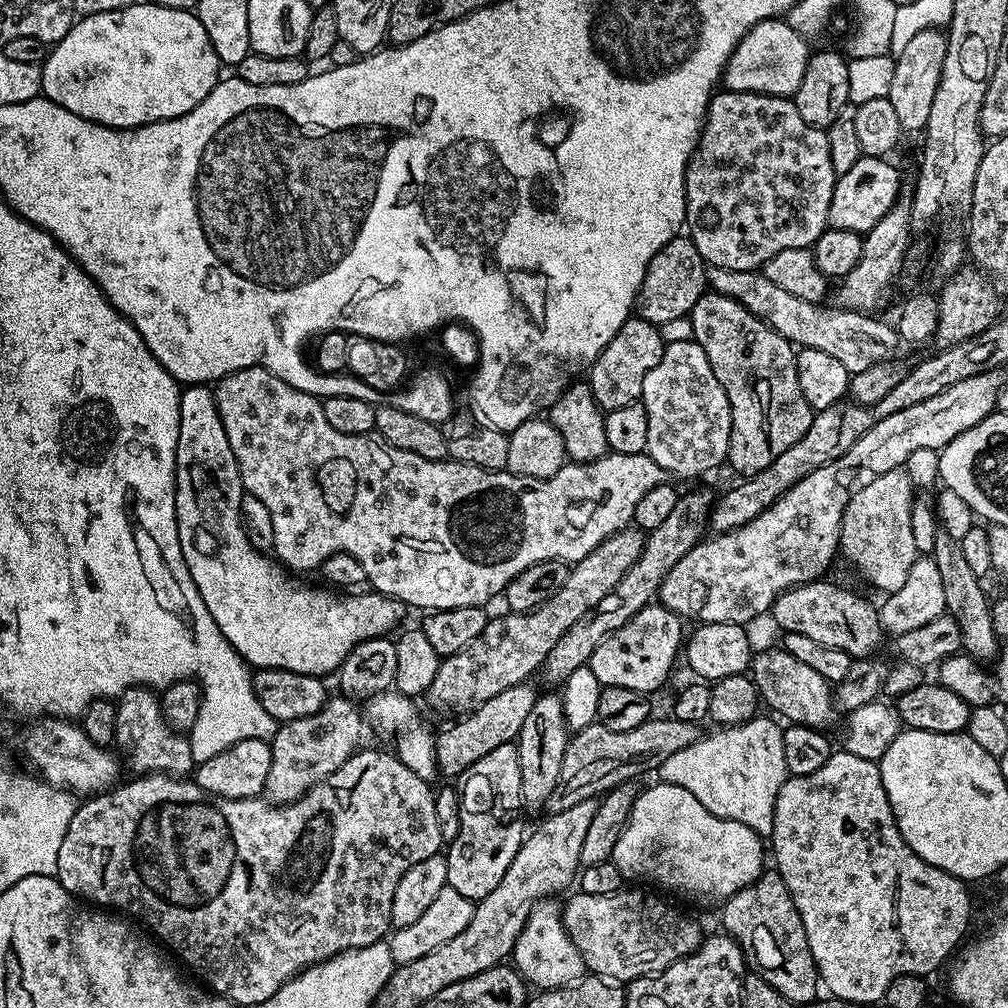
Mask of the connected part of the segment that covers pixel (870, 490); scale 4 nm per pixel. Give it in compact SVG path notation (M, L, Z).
M898 468L865 481L853 491L842 514L839 551L874 587L887 594L906 582L918 555L914 530L910 530L914 487L906 472Z

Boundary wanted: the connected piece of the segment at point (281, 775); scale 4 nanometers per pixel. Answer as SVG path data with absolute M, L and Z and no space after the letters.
M343 694L333 695L318 714L283 721L270 737L270 774L266 774L263 795L277 806L293 804L358 751L363 732L366 732L366 720L361 709Z

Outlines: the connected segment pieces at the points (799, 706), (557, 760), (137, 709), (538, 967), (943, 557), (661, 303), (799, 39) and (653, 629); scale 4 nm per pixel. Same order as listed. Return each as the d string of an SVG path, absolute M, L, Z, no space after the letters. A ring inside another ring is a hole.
M783 647L757 651L752 657L750 675L760 692L760 699L777 712L777 717L785 716L792 724L804 724L807 728L827 729L827 724L838 716L834 703L834 692L822 674L810 670L798 658L793 658Z
M537 695L534 706L530 706L530 714L526 714L526 722L522 722L522 730L515 741L518 750L518 762L522 770L523 807L541 808L547 805L550 794L558 782L558 774L562 770L562 758L566 754L566 746L570 739L570 729L564 717L563 702L559 695Z
M127 688L119 696L116 704L115 743L124 747L122 760L127 771L129 768L132 774L163 774L188 778L193 775L198 764L192 753L191 739L169 726L164 711L160 708L160 696L150 688Z
M552 898L539 900L534 910L530 910L530 918L522 934L518 934L510 957L524 983L536 990L568 988L584 979L586 975L582 954L578 946L574 946L574 942L568 937L568 931L564 929L561 905L555 904L556 902Z
M942 530L937 531L934 538L934 550L931 552L932 561L938 566L942 578L942 591L946 597L945 613L954 618L960 627L962 648L967 655L977 662L988 662L997 655L998 637L992 628L992 614L990 609L990 596L984 593L981 577L970 570L962 555L962 546L958 540L952 540L950 534Z
M677 234L673 240L666 242L666 246L662 246L662 250L658 250L658 254L654 254L654 258L650 258L636 295L635 315L657 326L687 317L708 288L708 270L709 265L704 263L702 254L698 254L698 246L694 246L687 234Z
M783 19L760 20L748 29L732 52L732 57L724 68L723 87L729 92L762 92L766 96L795 97L798 86L802 82L802 74L806 74L806 62L810 55L808 44L809 41L799 32L795 32Z
M659 602L647 604L643 613L626 626L614 630L594 650L588 659L587 666L594 672L598 682L603 687L626 686L626 690L638 690L645 694L653 694L668 680L672 667L676 664L676 656L682 652L682 632L680 636L681 617Z

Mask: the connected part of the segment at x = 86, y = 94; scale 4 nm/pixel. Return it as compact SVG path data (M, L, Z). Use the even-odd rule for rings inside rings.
M134 2L130 7L122 10L110 10L106 14L79 17L73 23L72 29L49 51L48 58L42 65L42 92L47 99L53 100L55 104L61 104L66 110L95 124L101 124L107 128L140 128L144 124L173 120L194 110L194 106L201 104L210 94L210 90L214 90L214 86L222 76L220 71L222 71L222 65L218 54L214 54L214 46L210 46L210 38L195 11L158 6L155 2L148 2L148 4Z

